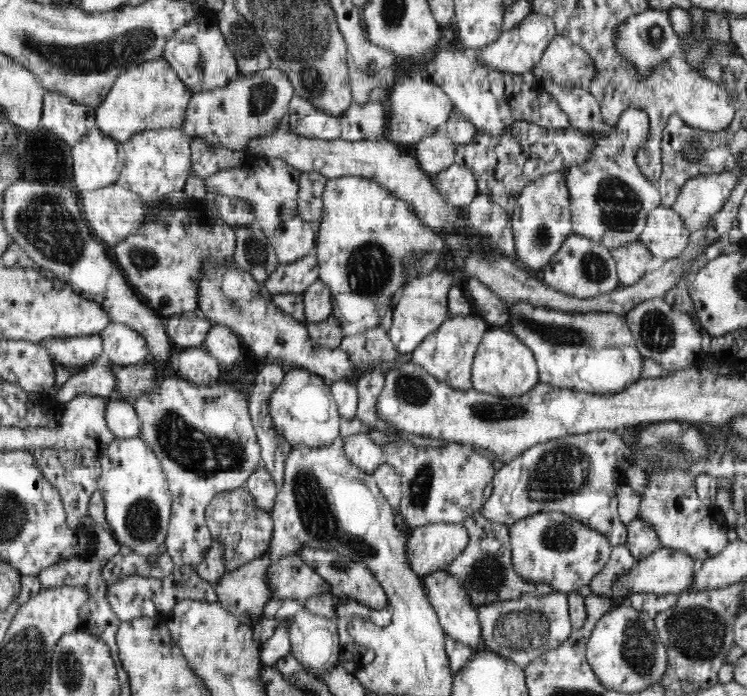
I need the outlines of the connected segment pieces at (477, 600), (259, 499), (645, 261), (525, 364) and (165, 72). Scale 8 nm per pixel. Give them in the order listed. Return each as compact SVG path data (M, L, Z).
M480 511L462 522L468 529L468 547L448 564L448 572L460 580L460 585L464 588L464 595L472 602L474 607L479 608L481 604L492 601L507 601L517 599L522 595L547 595L554 590L548 584L540 582L525 582L514 570L511 555L511 538L509 526L496 523L486 519Z
M263 462L259 468L256 468L256 472L252 472L252 475L248 476L245 487L248 489L249 494L251 494L256 508L260 508L264 513L270 515L275 508L278 488L276 483L273 482L272 475L265 470Z
M634 242L611 252L617 265L621 286L631 286L646 275L653 255L641 242Z
M489 327L474 356L471 380L478 392L504 397L522 396L539 383L539 369L534 353L514 333Z
M164 57L144 61L142 64L134 64L118 75L110 92L103 98L102 104L95 109L95 124L102 133L106 133L121 143L127 141L134 133L148 129L170 127L182 129L191 95L192 93L188 92L187 86Z

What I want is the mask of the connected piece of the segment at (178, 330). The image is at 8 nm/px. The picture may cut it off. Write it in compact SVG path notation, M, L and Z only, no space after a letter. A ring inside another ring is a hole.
M197 310L184 315L172 315L166 318L166 332L173 345L181 348L200 347L210 331L208 319Z

